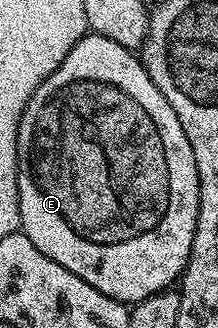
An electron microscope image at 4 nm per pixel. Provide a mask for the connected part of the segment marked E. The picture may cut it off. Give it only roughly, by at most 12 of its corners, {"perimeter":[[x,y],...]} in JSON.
{"perimeter":[[86,33],[17,129],[20,233],[126,304],[195,240],[191,140]]}

